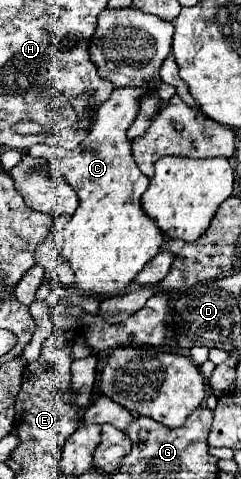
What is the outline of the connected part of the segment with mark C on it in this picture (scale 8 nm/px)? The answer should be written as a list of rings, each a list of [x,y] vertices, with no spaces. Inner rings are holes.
[[[146,83],[144,87],[116,87],[112,91],[112,95],[98,107],[96,121],[94,121],[90,133],[74,151],[66,151],[60,147],[48,147],[46,143],[36,145],[28,151],[32,157],[48,159],[50,171],[62,175],[64,181],[68,185],[72,185],[74,191],[78,193],[80,205],[64,227],[62,257],[70,263],[70,267],[74,271],[74,287],[78,287],[86,293],[92,293],[92,295],[106,295],[106,297],[120,295],[136,279],[136,275],[142,271],[142,267],[160,251],[160,245],[164,243],[162,231],[156,227],[156,223],[152,223],[152,219],[148,219],[144,215],[144,211],[140,207],[140,199],[142,199],[144,191],[148,189],[148,177],[136,167],[136,163],[132,159],[132,151],[130,151],[130,141],[126,139],[126,131],[138,115],[142,95],[146,97],[154,87],[156,87],[156,83]]]

